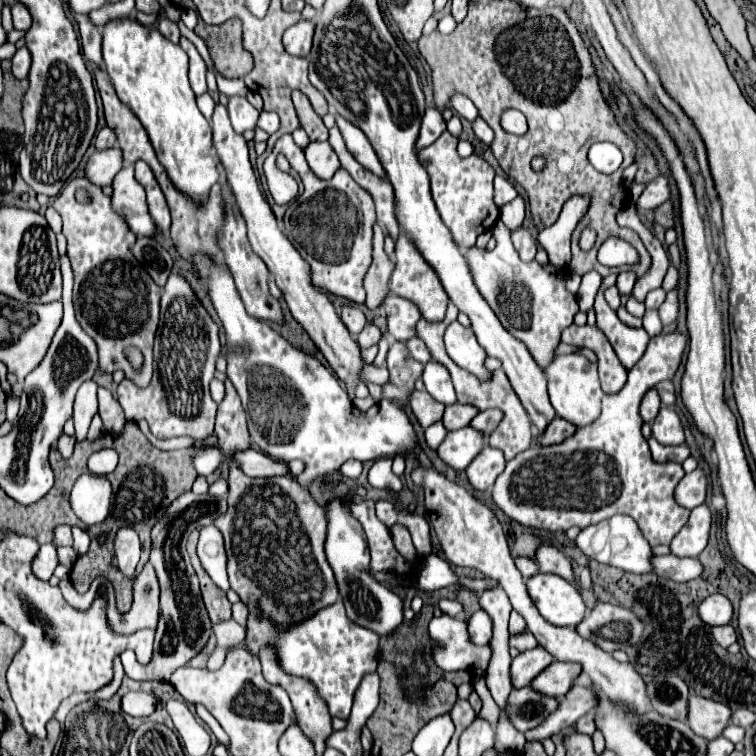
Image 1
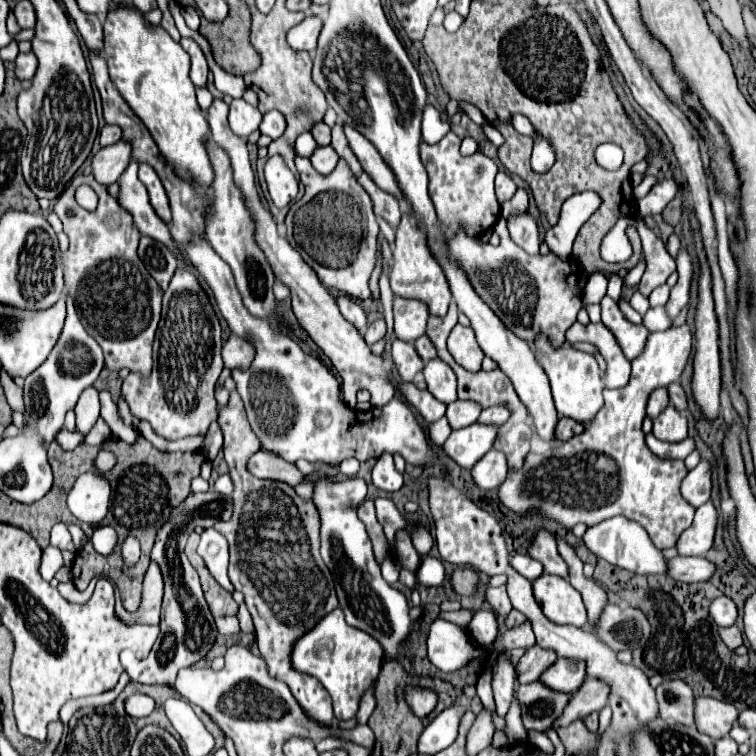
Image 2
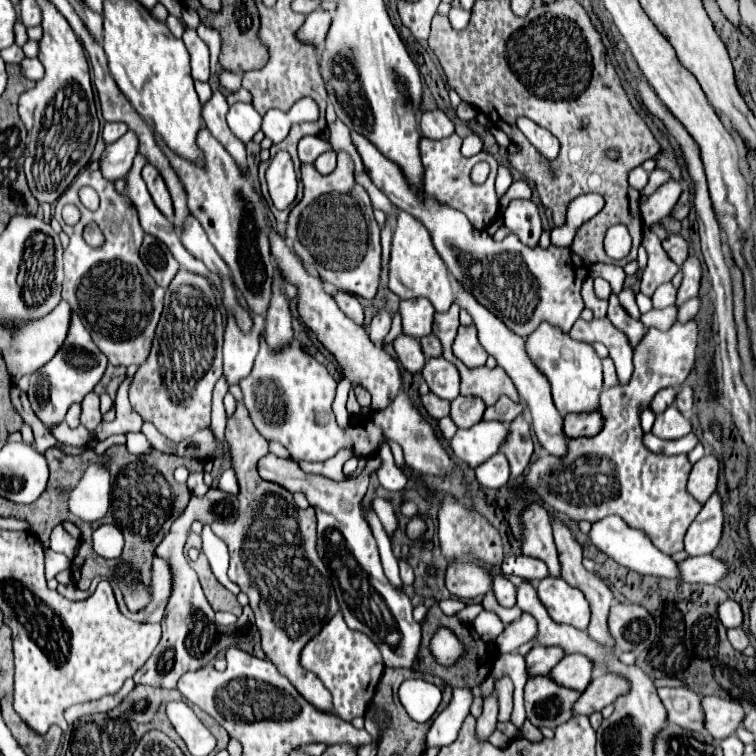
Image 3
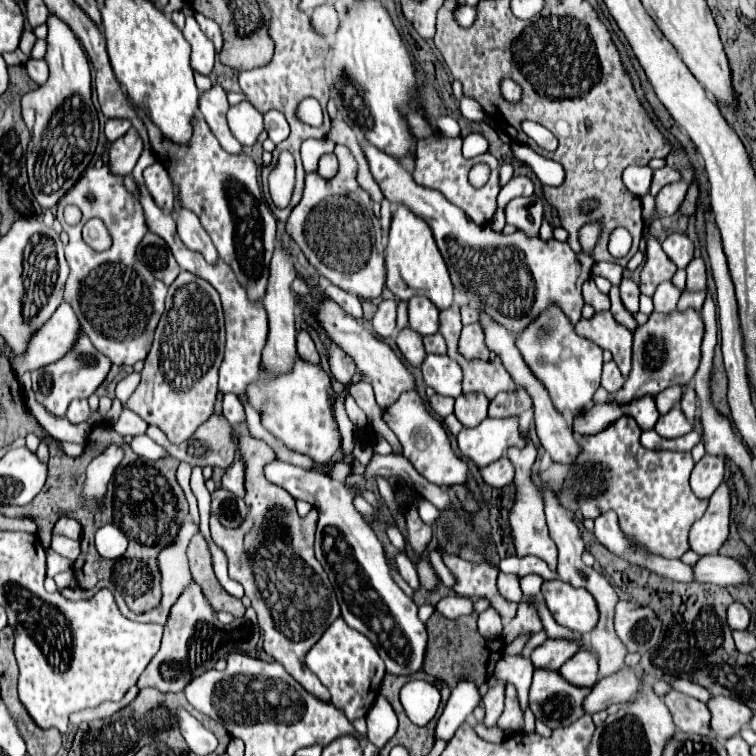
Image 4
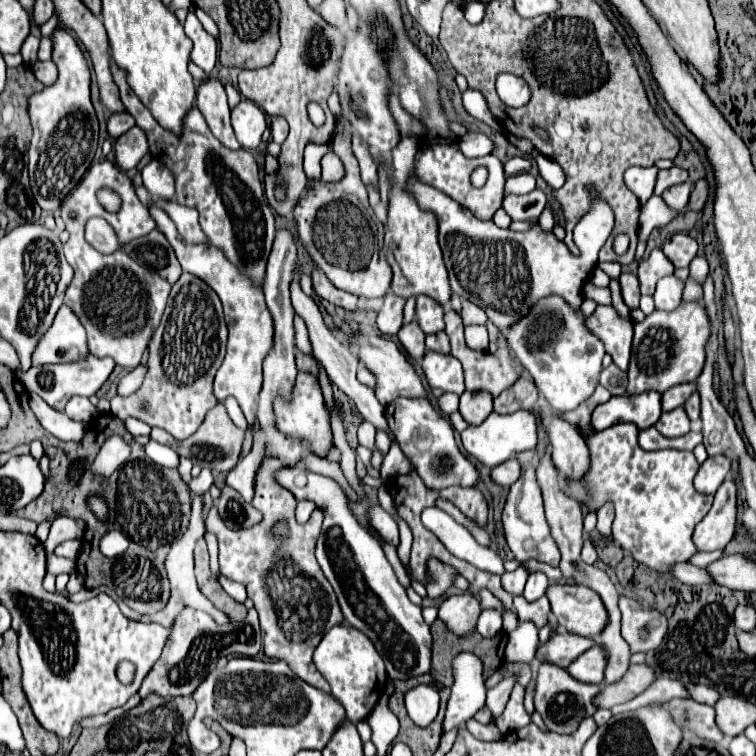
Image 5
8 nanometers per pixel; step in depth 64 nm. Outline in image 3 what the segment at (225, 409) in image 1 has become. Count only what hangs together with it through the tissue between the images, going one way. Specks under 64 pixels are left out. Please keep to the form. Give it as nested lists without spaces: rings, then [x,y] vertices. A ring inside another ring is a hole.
[[[238,404],[236,414],[228,418],[226,444],[240,484],[240,514],[234,524],[212,522],[212,532],[222,538],[230,550],[228,576],[250,598],[266,658],[280,668],[280,674],[292,680],[296,690],[310,704],[330,712],[330,692],[300,664],[302,648],[338,612],[338,600],[328,570],[316,554],[316,514],[312,508],[296,508],[286,488],[260,478],[258,460],[268,454],[268,442],[254,428],[244,404]]]

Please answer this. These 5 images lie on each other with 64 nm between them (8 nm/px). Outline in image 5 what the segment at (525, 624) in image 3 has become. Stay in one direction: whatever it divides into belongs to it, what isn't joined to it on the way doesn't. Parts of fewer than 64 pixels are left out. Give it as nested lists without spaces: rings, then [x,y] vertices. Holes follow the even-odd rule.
[[[514,596],[514,610],[520,618],[520,622],[524,620],[532,620],[538,628],[548,624],[548,616],[550,616],[550,602],[546,596],[542,596],[536,602],[526,602],[524,596]]]

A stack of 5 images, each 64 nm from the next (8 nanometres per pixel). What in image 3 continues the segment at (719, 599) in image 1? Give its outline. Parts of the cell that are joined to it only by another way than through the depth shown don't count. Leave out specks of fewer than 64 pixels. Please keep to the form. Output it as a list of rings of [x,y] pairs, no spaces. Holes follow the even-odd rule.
[[[726,600],[724,604],[720,604],[718,614],[720,614],[720,620],[722,620],[722,624],[724,624],[726,628],[740,628],[740,626],[742,626],[744,612],[742,612],[742,608],[740,608],[738,602]]]

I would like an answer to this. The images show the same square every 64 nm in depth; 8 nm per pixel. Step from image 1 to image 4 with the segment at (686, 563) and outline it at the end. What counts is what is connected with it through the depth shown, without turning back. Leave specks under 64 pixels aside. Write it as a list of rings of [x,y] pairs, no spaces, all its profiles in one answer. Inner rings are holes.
[[[702,556],[694,566],[696,582],[710,582],[718,586],[742,586],[750,584],[750,572],[734,558],[728,556]]]

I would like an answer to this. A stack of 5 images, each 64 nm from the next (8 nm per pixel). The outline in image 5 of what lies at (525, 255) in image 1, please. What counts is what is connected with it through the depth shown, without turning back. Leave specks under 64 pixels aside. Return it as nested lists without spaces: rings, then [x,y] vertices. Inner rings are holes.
[[[532,190],[530,194],[508,194],[504,198],[504,210],[512,216],[512,220],[528,220],[538,218],[546,206],[546,194],[542,190]]]

